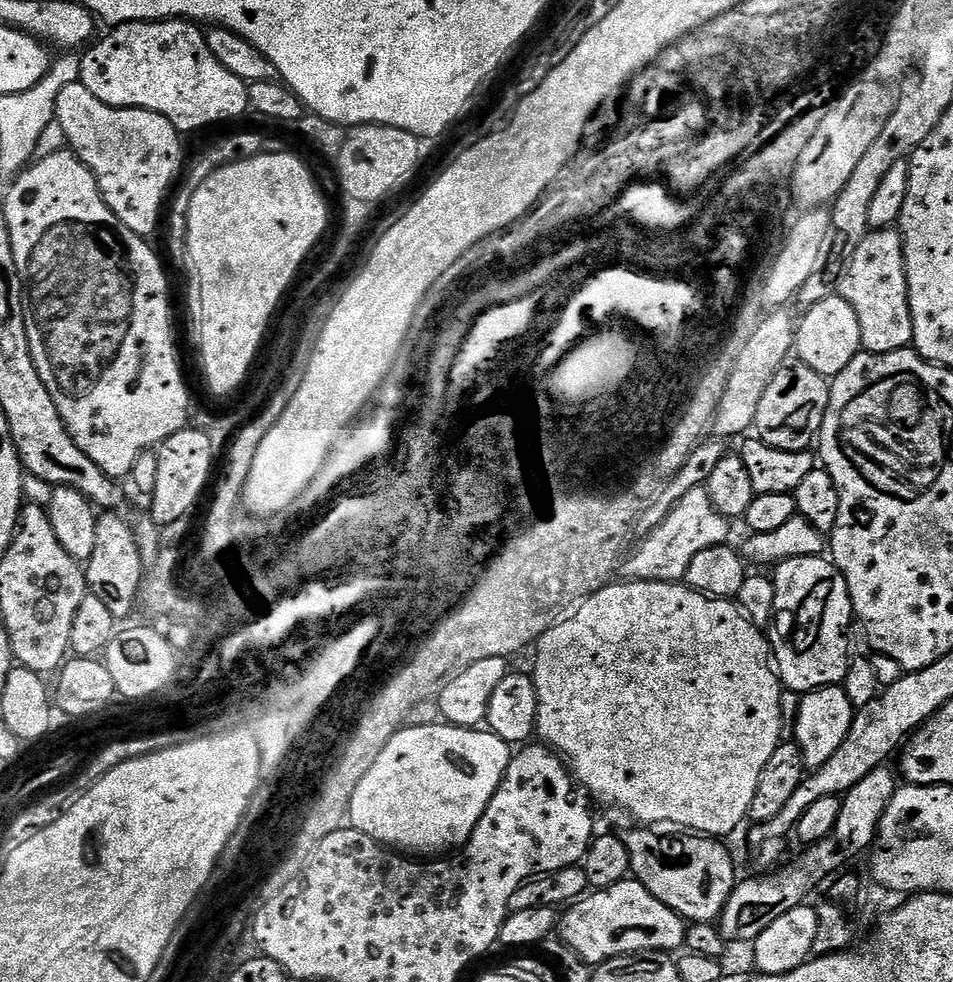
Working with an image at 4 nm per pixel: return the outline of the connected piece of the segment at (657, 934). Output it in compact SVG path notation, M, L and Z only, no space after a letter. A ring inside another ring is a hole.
M629 878L607 890L592 890L581 896L559 917L558 936L564 939L563 947L567 951L579 956L587 965L595 966L613 960L616 956L635 956L642 952L675 953L675 948L685 947L686 921L677 912L670 910L670 906L658 902L658 898L654 898L654 894L650 894L642 882Z

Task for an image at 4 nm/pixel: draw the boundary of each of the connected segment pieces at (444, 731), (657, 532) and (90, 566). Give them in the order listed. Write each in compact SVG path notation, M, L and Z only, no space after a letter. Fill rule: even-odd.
M447 722L401 727L375 759L366 778L359 782L354 796L350 798L347 819L351 827L397 853L412 858L443 857L453 850L463 849L468 843L490 798L494 798L513 755L513 749L507 742L487 730L457 728Z
M701 486L682 494L682 498L666 514L666 518L654 531L647 533L640 545L623 561L624 580L657 580L674 584L683 581L690 562L702 550L725 543L728 537L729 517L723 516L710 502L707 487Z
M108 510L97 515L96 529L94 530L94 554L86 562L86 588L91 595L102 598L106 602L110 614L117 621L124 619L137 606L138 597L146 575L146 562L138 550L136 530L131 523L120 517L115 511Z

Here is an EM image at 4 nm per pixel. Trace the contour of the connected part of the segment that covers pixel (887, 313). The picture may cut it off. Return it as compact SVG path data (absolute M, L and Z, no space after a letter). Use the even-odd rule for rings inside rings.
M872 230L857 242L840 275L838 295L854 308L854 314L858 316L863 351L886 354L911 345L912 319L904 269L904 239L899 231Z

